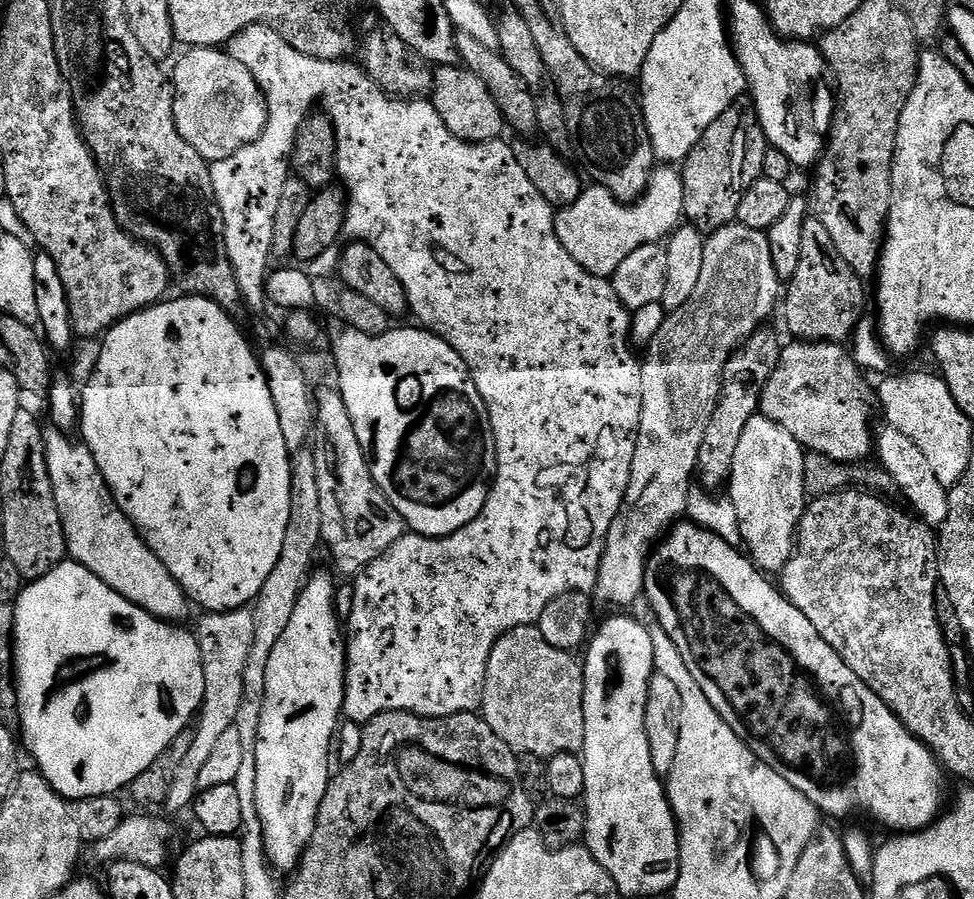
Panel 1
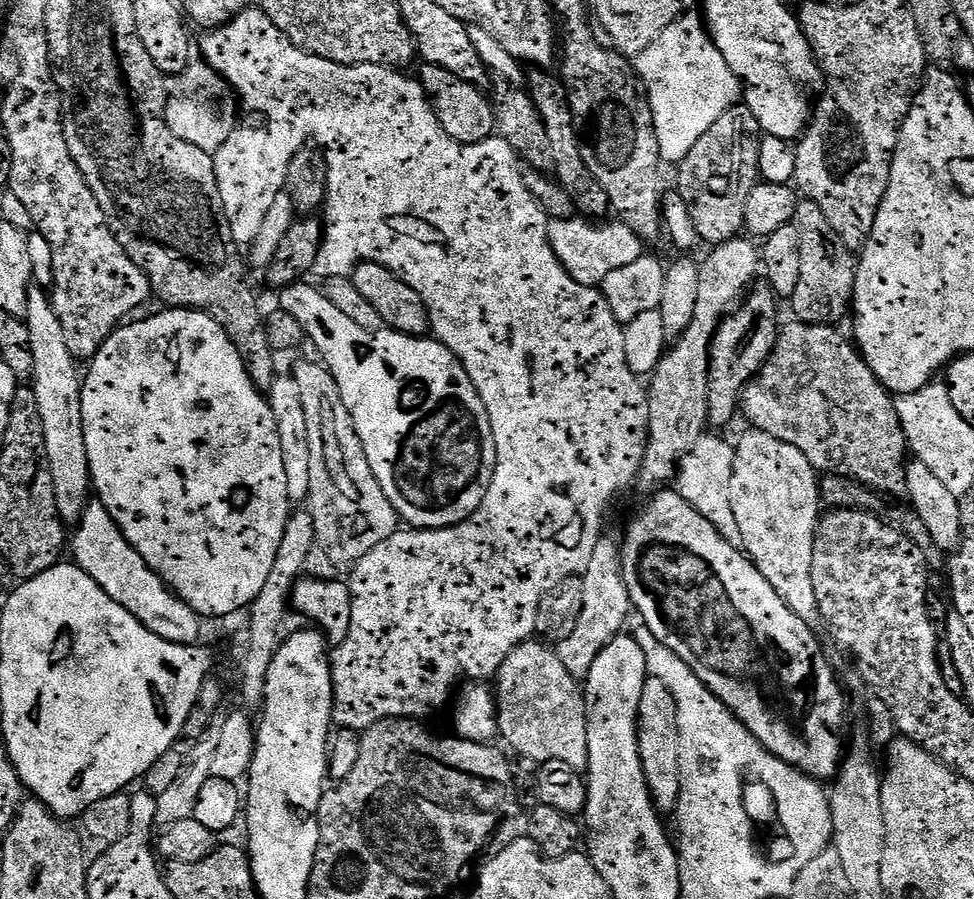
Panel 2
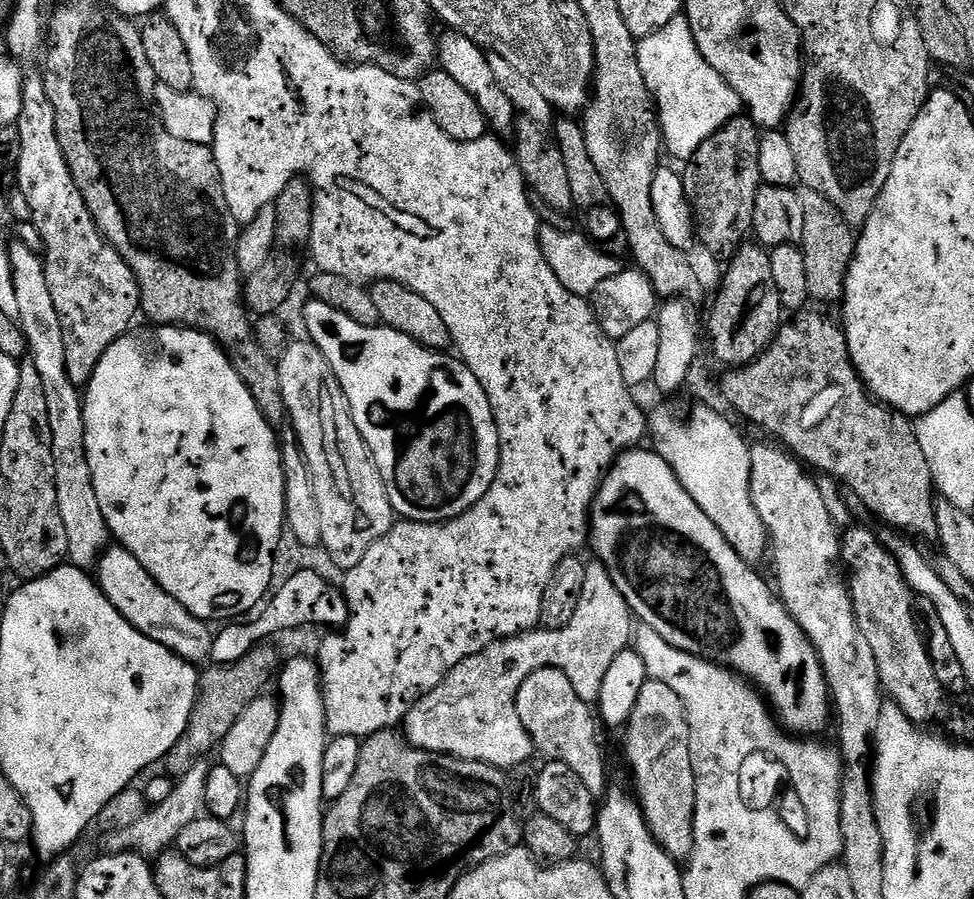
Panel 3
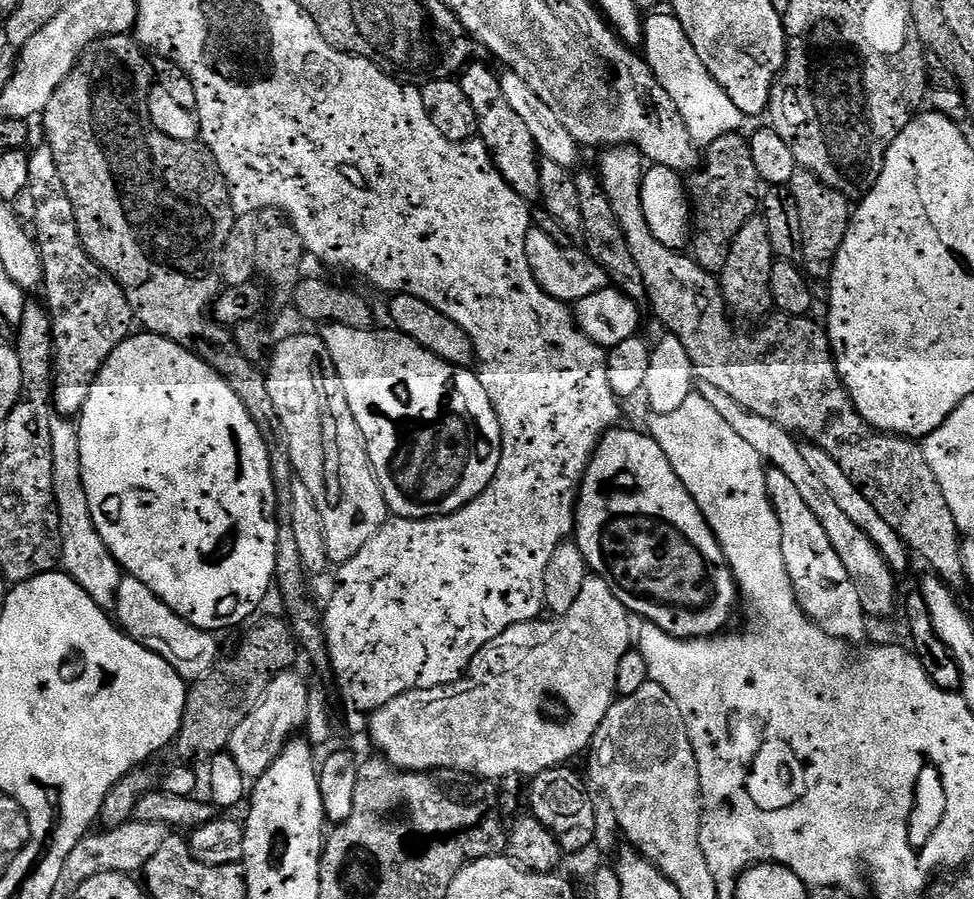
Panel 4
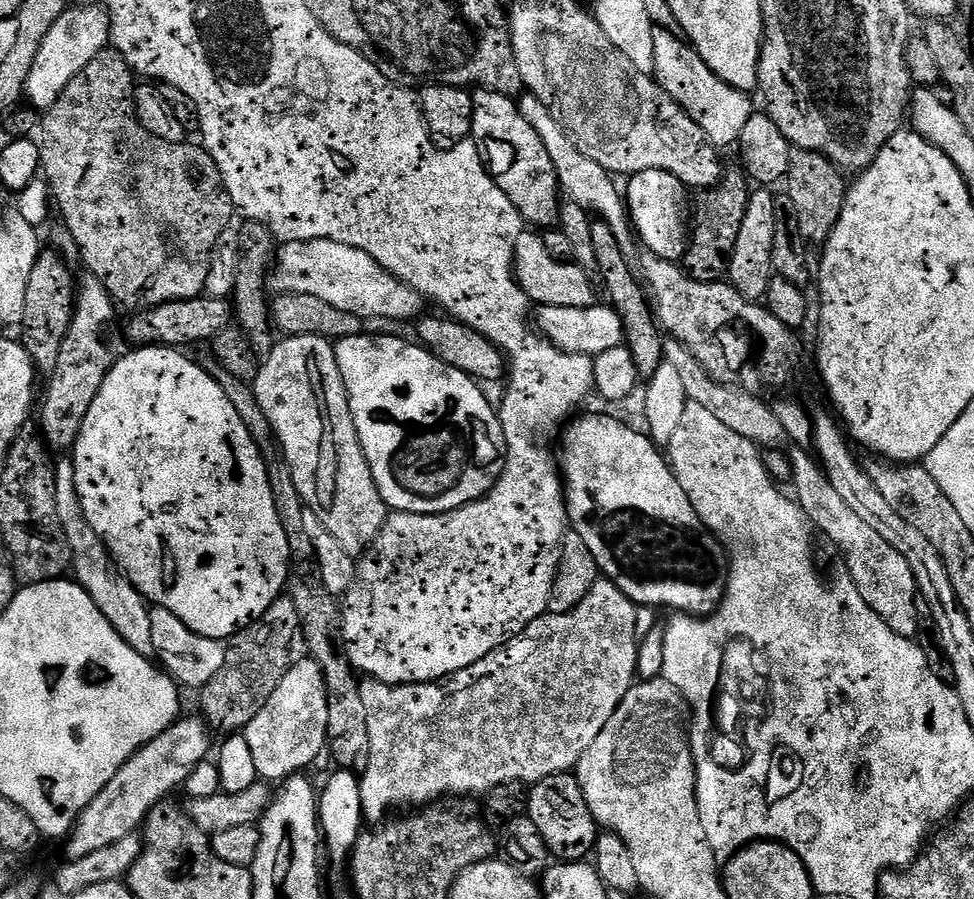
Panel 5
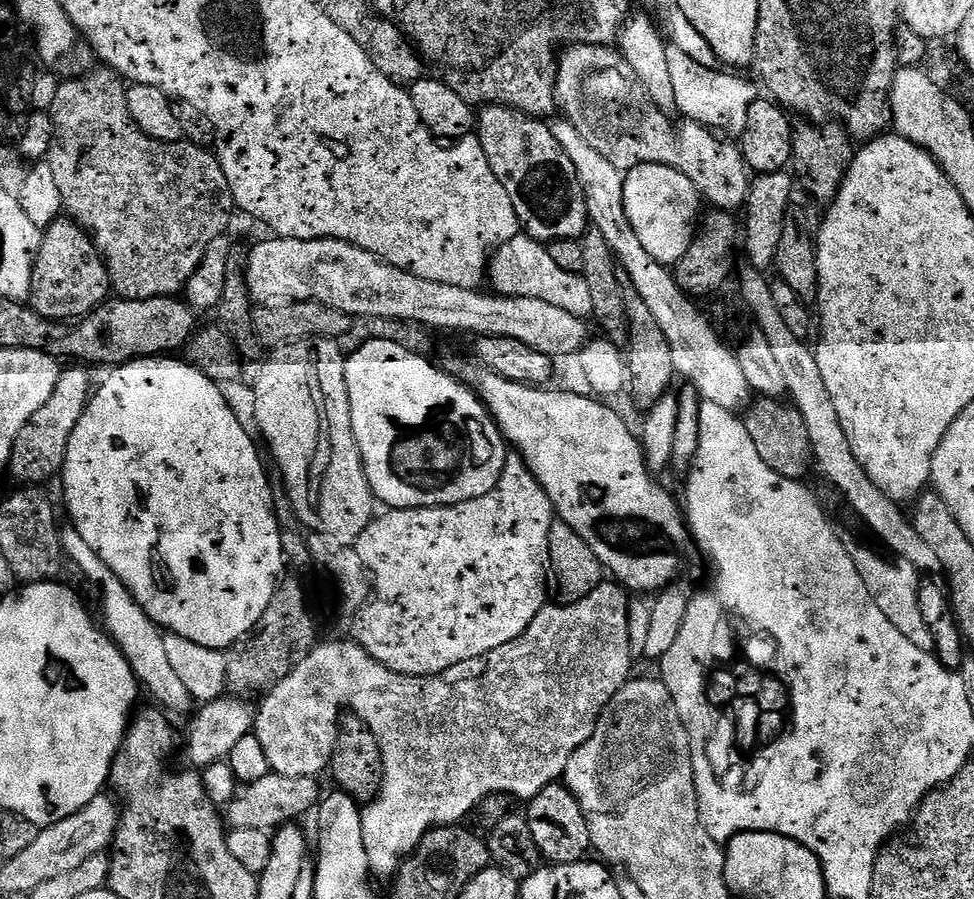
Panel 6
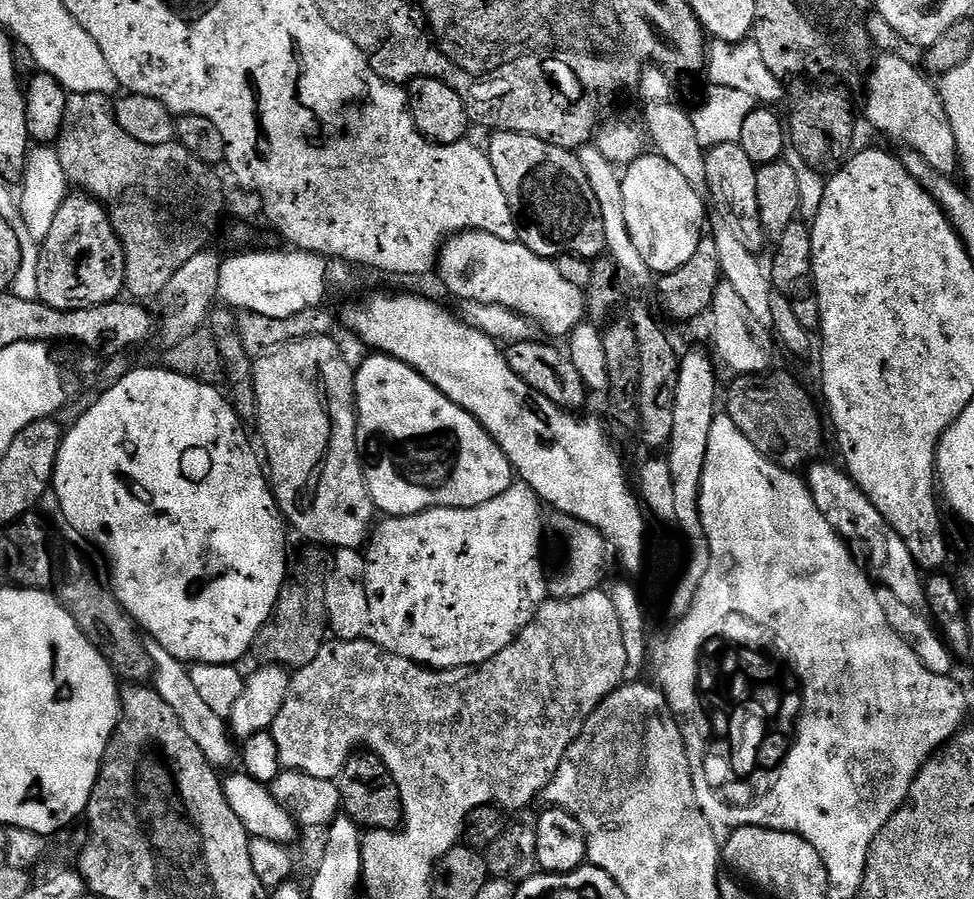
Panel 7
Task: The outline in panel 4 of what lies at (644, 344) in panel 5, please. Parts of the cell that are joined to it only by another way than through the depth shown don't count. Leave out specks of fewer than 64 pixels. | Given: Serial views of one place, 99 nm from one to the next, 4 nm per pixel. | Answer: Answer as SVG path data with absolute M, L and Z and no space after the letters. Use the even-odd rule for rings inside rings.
M595 171L575 173L578 186L578 202L582 209L582 226L584 234L582 247L602 270L606 270L609 281L620 291L625 292L631 300L647 301L646 286L642 282L642 273L638 271L638 262L630 254L630 246L626 246L626 234L618 226L618 218L614 214L614 206L610 206L610 198L606 198L606 190L602 186L599 175Z

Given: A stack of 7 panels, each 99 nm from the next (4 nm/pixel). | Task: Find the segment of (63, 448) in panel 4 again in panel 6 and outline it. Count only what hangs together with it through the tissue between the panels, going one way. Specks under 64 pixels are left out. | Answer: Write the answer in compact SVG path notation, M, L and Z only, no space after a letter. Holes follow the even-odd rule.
M68 526L61 531L60 540L64 544L64 555L80 567L80 572L92 584L100 584L100 608L104 611L103 627L112 641L120 647L120 653L130 662L132 673L140 681L143 691L153 696L155 703L165 713L188 712L194 708L190 690L178 678L178 673L170 667L170 658L166 658L166 646L162 629L138 606L138 602L130 594L130 590L118 579L102 558L90 546L86 546L86 538L78 534L76 529Z

